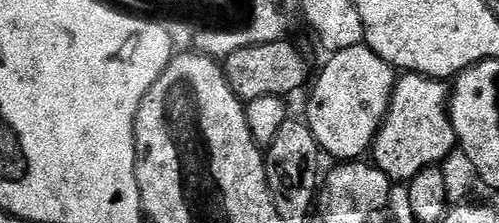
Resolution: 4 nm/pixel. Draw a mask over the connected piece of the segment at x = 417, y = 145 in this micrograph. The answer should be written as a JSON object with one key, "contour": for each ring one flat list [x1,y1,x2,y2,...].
{"contour":[[401,75,392,92,392,101,380,132,370,149,376,167,388,175,389,181,407,182,422,170,443,165,443,160,457,148,456,131,450,115,449,85,442,80,433,80,431,76]]}

